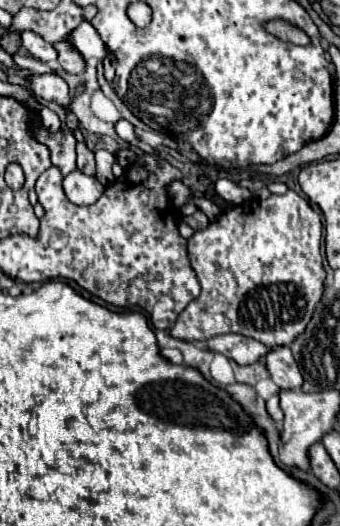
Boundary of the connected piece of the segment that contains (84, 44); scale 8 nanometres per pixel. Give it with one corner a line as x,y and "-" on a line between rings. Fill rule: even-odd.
86,19
76,27
76,31
72,31
72,35
68,35
68,43
72,43
72,47
76,47
76,51
80,51
84,59
102,61
102,57
106,57
108,53
104,41
100,39
100,33

